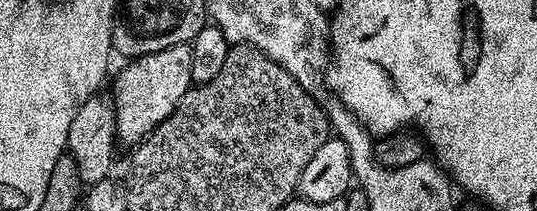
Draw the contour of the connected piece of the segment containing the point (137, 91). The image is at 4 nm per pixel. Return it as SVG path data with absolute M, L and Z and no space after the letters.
M174 43L170 47L162 47L162 51L147 53L141 57L129 60L128 65L116 77L116 82L112 85L110 100L113 109L116 110L116 136L121 146L135 147L143 141L144 136L151 131L154 126L164 117L178 107L182 95L192 88L194 82L190 75L190 44Z

